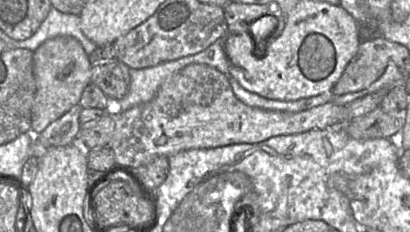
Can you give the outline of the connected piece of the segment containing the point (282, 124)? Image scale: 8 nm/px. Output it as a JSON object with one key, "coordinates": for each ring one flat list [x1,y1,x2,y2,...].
{"coordinates":[[190,64,165,80,151,101,119,113,113,136,106,147,114,152,115,163,140,170,158,156,169,157,191,149,259,143,275,136,345,123,345,106,331,101,299,112,270,111,248,106,235,96,224,74,207,65]]}

